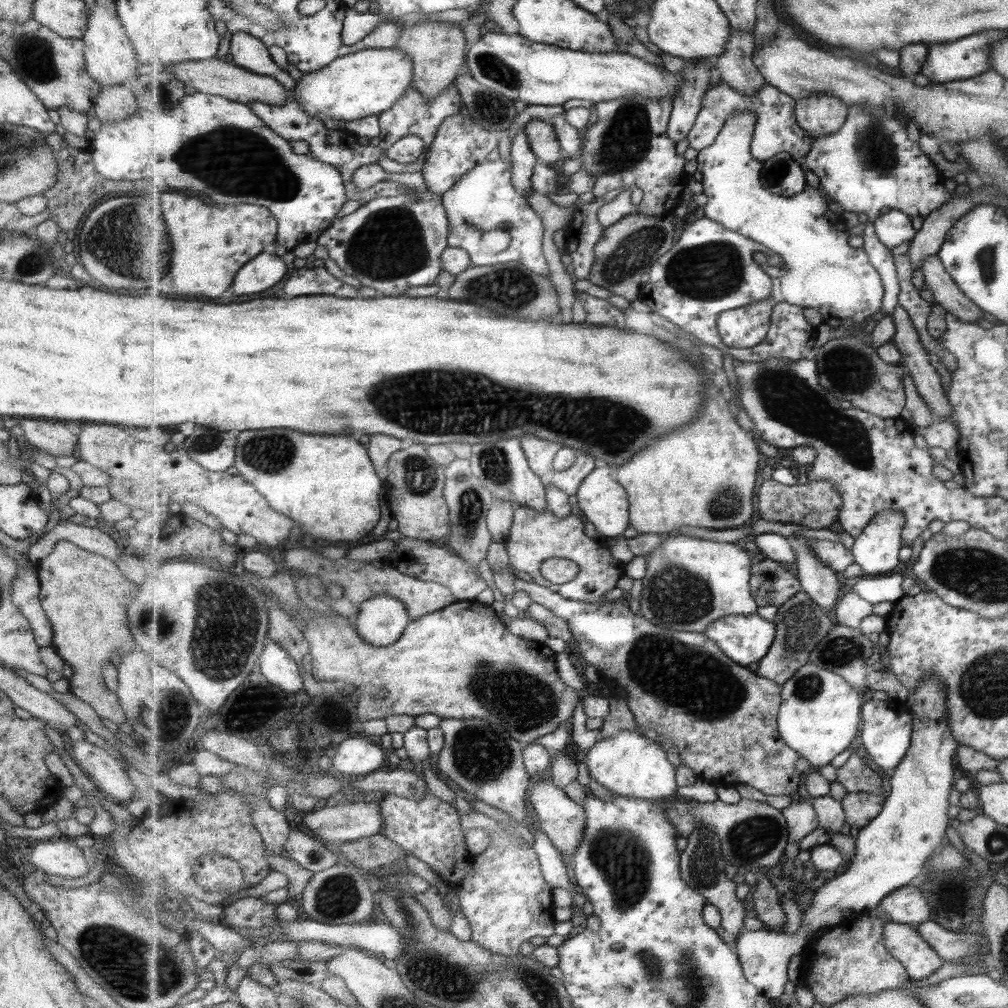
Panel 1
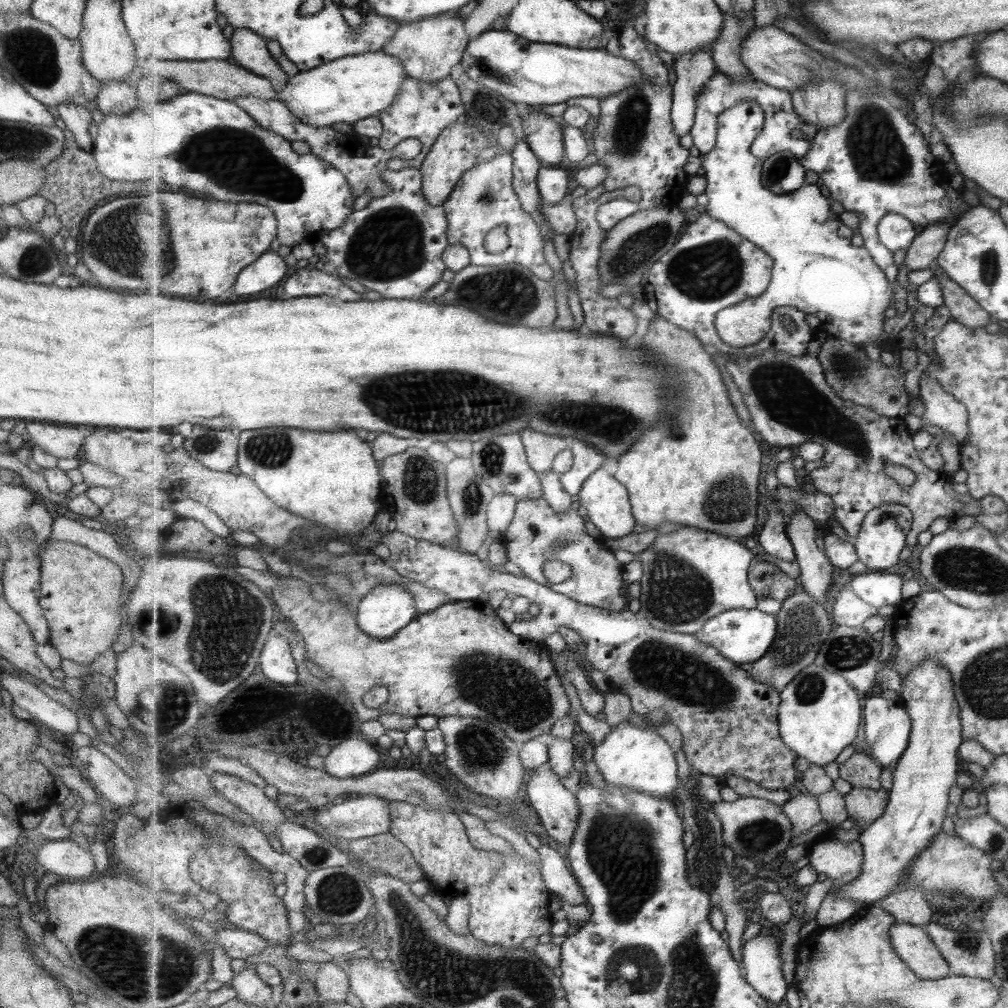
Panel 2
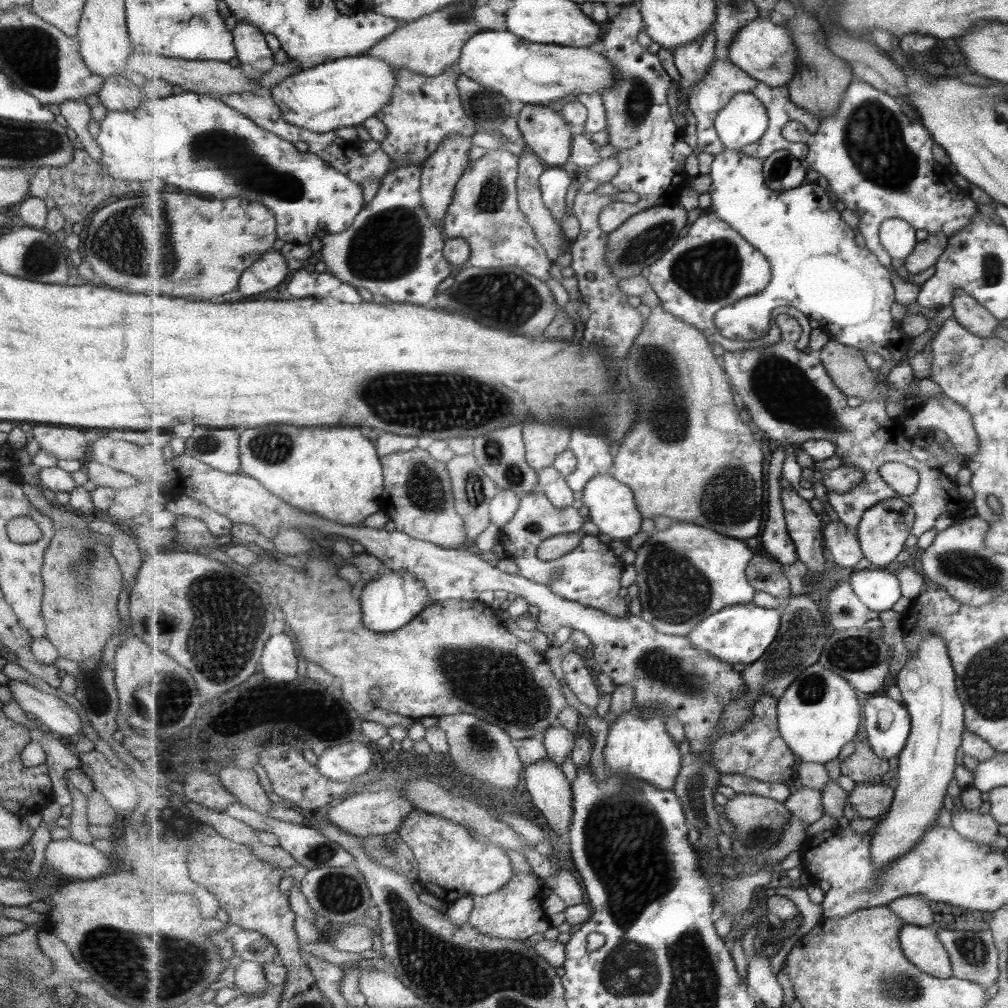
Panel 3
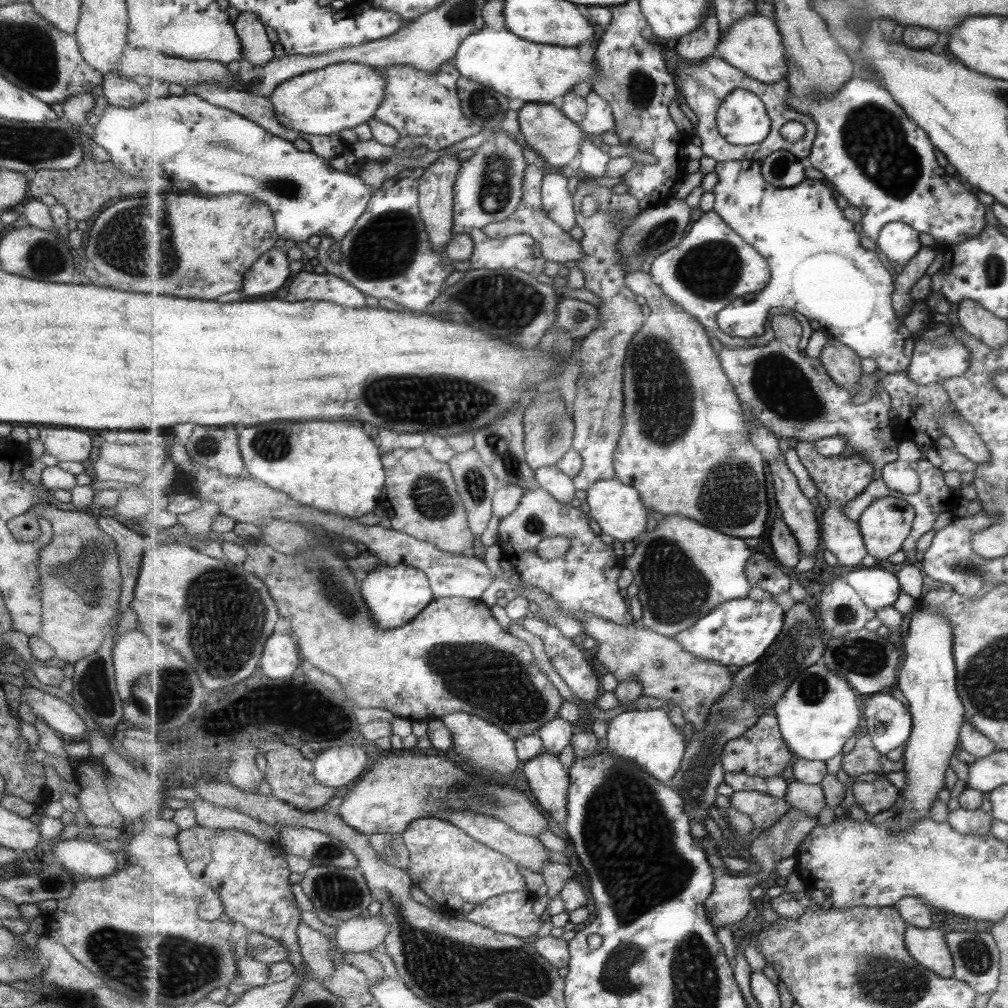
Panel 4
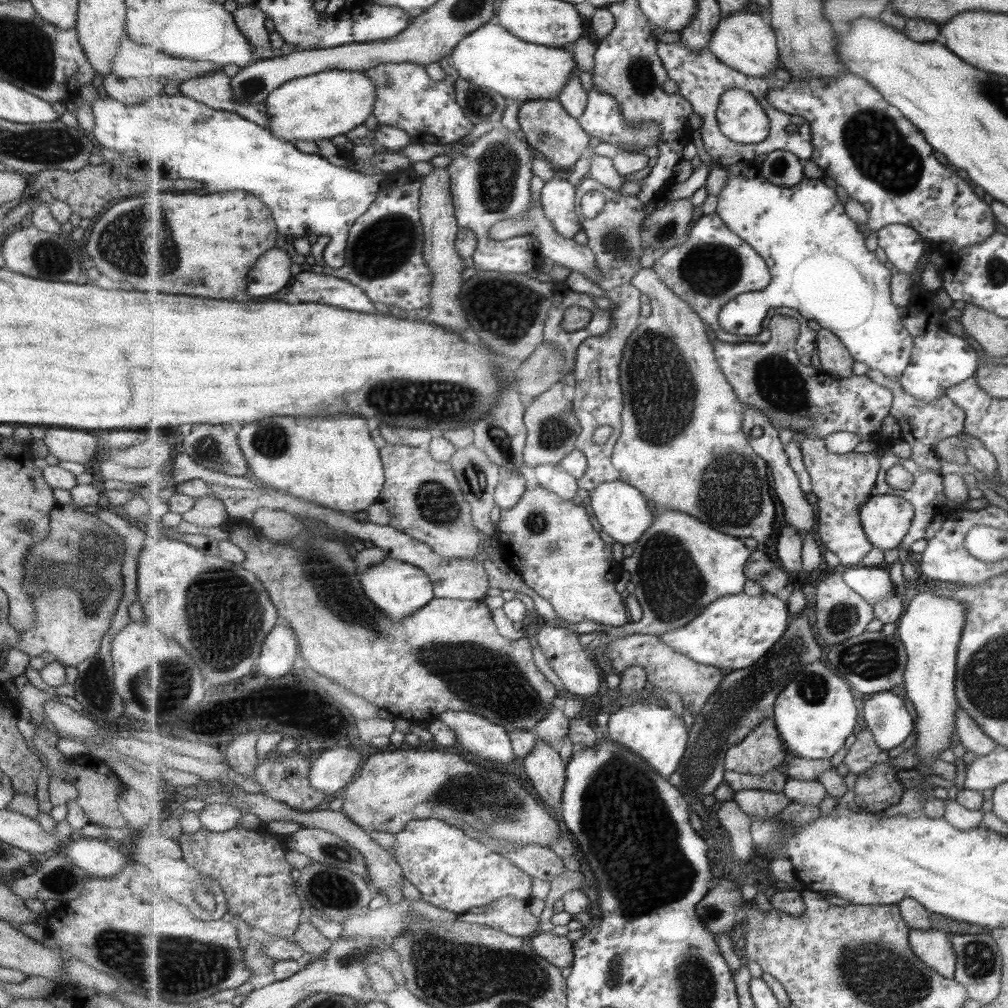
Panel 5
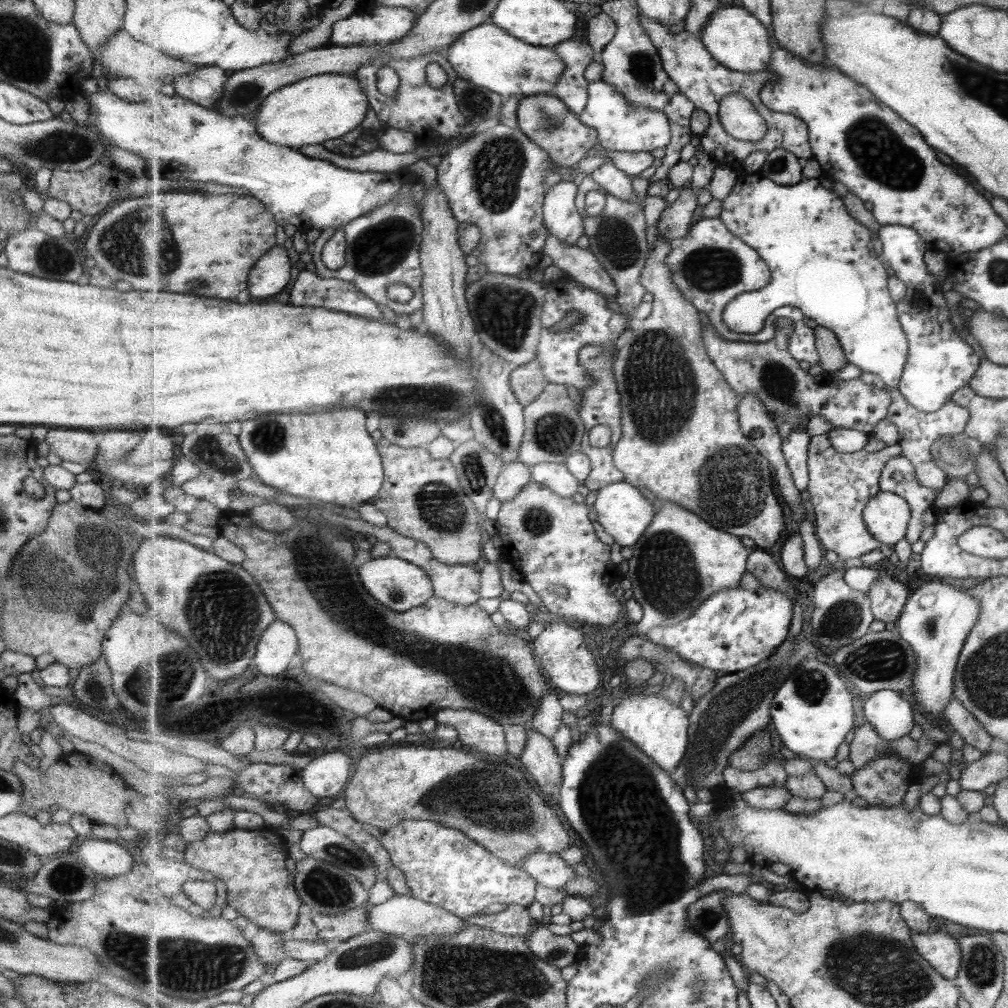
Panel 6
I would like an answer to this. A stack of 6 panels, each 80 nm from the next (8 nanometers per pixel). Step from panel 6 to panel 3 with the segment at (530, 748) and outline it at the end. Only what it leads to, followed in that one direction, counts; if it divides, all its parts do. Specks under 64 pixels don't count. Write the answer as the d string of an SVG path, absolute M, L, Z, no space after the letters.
M550 758L529 765L524 771L526 790L543 814L551 831L567 837L573 821L573 788L563 770Z

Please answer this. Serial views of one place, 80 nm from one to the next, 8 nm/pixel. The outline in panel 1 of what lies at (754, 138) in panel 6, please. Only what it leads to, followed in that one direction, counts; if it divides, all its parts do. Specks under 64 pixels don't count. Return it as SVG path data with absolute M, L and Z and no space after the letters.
M738 112L728 118L728 124L720 132L716 141L707 148L698 151L698 171L702 173L703 192L708 201L703 207L703 214L711 220L716 220L735 232L750 239L759 241L770 248L778 258L783 257L786 266L773 270L773 293L771 297L755 305L726 311L719 317L720 334L732 348L754 348L761 344L771 331L773 306L781 302L789 302L803 308L813 308L822 315L823 322L831 328L855 326L851 335L860 336L864 325L873 318L881 322L885 284L880 272L873 266L868 252L864 248L853 248L848 243L848 224L843 215L829 210L829 201L821 196L817 188L808 186L801 194L792 197L779 196L769 192L761 180L764 162L752 155L753 133L758 122L756 112Z

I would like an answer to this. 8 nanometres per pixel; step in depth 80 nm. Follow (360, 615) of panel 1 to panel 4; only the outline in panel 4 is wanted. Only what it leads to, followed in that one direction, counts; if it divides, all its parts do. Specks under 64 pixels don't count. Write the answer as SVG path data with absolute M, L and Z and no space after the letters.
M406 564L394 567L379 566L367 578L363 578L360 585L372 620L376 621L379 628L399 628L409 624L435 599L426 572Z

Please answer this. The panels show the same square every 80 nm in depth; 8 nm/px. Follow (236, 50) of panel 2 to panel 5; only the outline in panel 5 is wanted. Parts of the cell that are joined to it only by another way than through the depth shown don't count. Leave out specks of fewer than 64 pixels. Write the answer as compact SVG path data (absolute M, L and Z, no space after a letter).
M252 6L237 7L233 14L241 32L251 44L254 44L256 58L270 59L275 57L275 52L271 49L269 30L265 28L268 16L262 10Z

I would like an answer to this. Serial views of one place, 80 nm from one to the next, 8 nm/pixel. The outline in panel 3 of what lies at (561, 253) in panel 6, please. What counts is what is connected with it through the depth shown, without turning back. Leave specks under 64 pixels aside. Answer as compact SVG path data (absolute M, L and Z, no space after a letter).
M527 145L524 148L524 153L519 157L520 163L518 168L517 186L521 210L526 214L529 224L534 228L537 238L541 241L541 244L544 244L549 258L551 260L555 260L555 258L561 254L561 246L566 246L567 249L570 250L572 240L566 236L559 220L555 218L555 215L545 204L540 185L541 175L545 172L545 166L543 166L541 157Z

